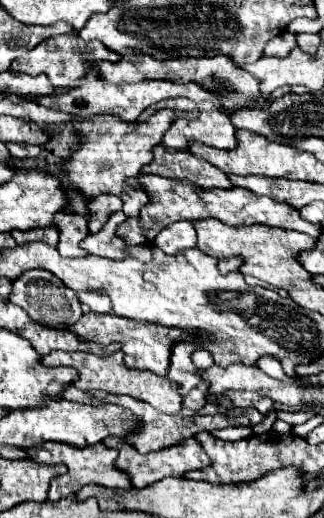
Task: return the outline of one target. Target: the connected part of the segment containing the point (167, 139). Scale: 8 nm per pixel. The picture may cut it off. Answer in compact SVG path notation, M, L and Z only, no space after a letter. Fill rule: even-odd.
M207 109L199 111L195 119L176 119L171 123L169 131L163 137L163 147L167 149L182 150L188 147L192 141L221 147L221 149L233 149L235 147L235 127L231 125L227 115L221 115L217 109Z

